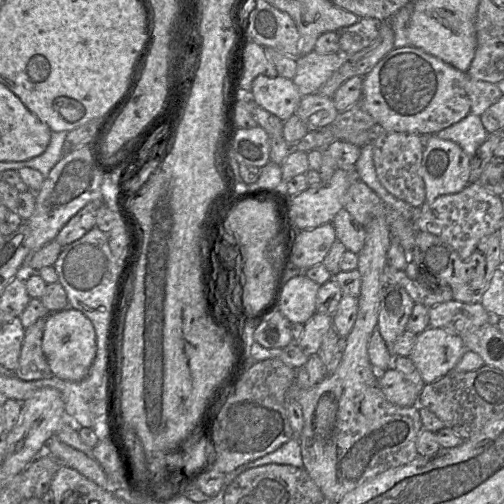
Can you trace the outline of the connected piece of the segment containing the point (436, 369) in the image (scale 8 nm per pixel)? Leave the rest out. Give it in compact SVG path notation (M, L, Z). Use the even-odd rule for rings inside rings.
M427 328L417 335L409 358L425 384L430 384L451 372L467 351L460 335L441 328Z

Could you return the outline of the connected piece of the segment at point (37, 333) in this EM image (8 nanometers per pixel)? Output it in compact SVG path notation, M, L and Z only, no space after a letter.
M39 319L25 329L19 364L15 376L24 381L46 379L52 376L42 350L42 337L46 319Z

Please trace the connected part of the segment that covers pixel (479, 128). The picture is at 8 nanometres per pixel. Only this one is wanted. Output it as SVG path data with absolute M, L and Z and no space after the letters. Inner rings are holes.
M472 113L434 135L458 144L470 159L488 138L488 132L483 127L480 117Z

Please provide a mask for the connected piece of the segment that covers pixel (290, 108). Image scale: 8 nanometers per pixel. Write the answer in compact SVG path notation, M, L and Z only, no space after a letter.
M258 75L252 82L250 98L283 122L295 115L301 97L294 82L281 76Z

